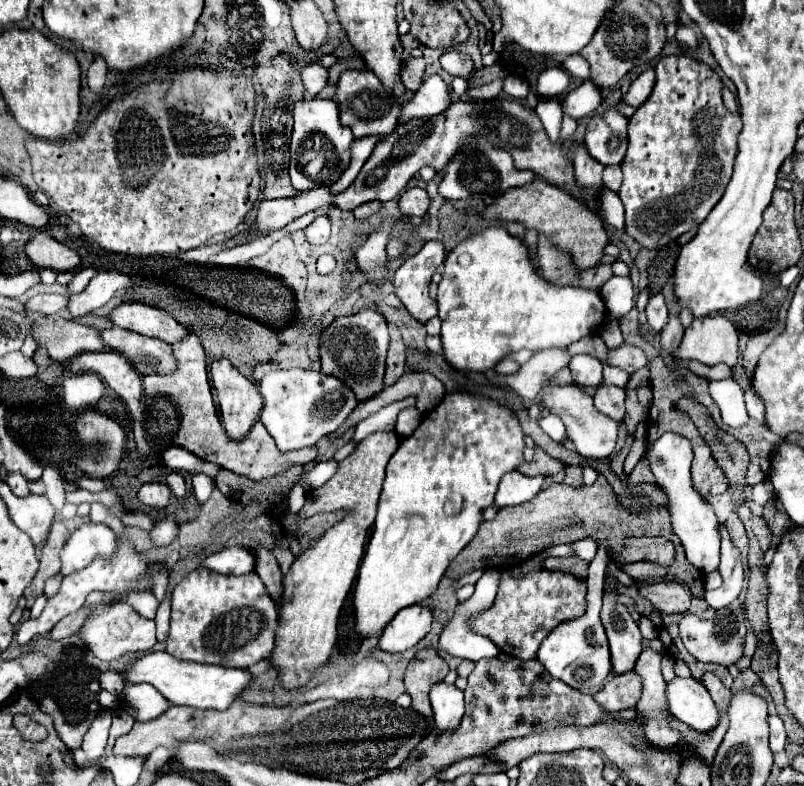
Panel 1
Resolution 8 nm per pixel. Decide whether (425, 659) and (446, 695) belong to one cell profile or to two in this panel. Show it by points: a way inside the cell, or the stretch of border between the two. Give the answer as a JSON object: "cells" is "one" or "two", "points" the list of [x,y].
{"cells":"two","points":[[435,729],[435,724],[433,721],[433,710],[429,699],[429,693],[430,690],[436,684],[439,684],[440,682],[444,681]]}

